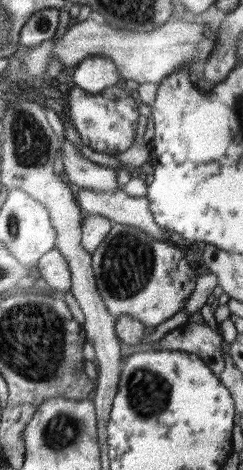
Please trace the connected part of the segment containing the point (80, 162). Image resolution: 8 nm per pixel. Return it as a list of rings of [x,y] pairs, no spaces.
[[[66,138],[59,143],[59,147],[63,155],[63,171],[68,175],[70,184],[75,183],[88,191],[94,191],[94,193],[120,190],[116,180],[116,170],[85,158],[78,148]]]

